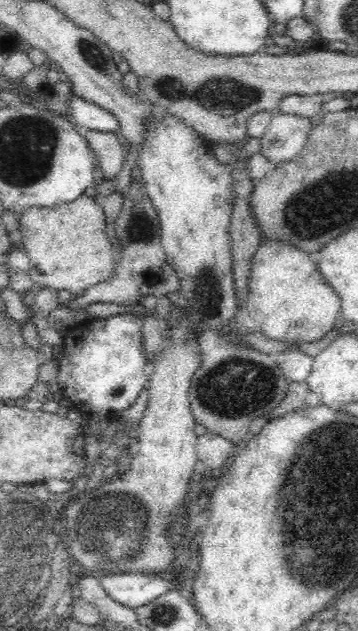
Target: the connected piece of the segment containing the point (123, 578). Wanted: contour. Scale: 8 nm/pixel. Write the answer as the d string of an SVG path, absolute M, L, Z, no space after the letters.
M139 572L98 575L98 581L111 599L131 609L141 607L167 591L174 590L173 583L160 576Z

